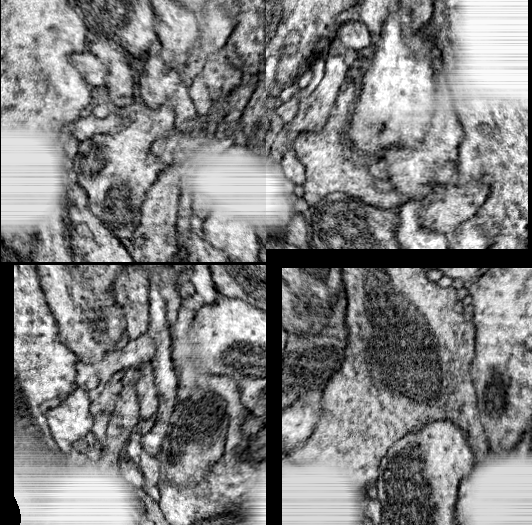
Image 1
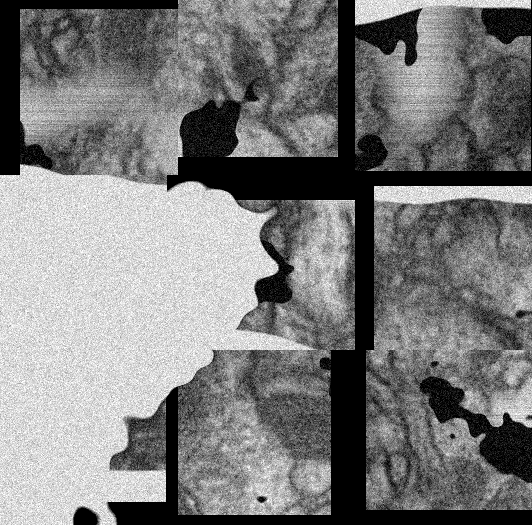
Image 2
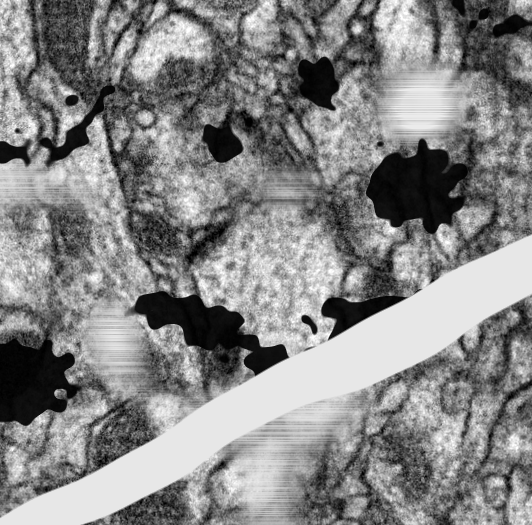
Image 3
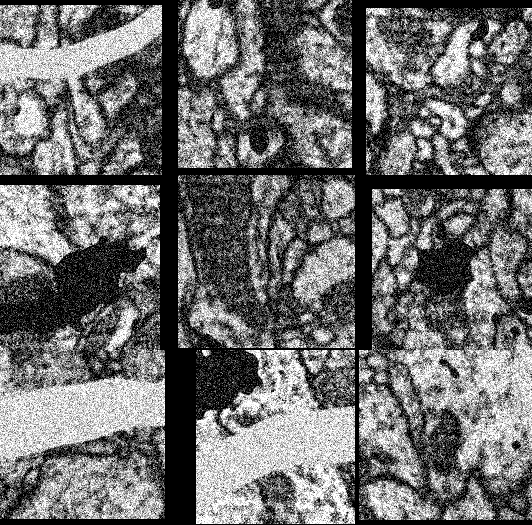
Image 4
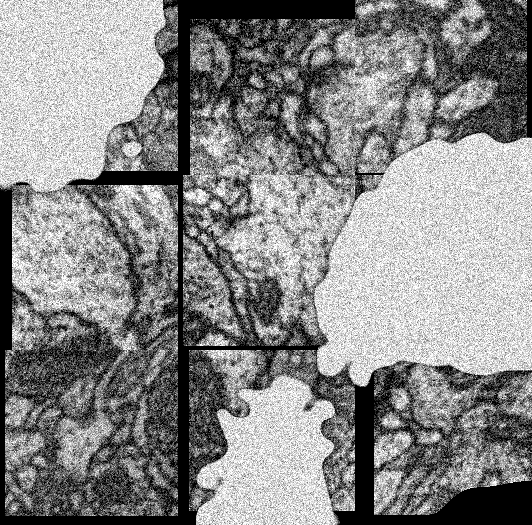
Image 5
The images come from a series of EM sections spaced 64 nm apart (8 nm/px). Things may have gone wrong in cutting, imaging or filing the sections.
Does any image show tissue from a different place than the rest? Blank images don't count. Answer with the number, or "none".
none

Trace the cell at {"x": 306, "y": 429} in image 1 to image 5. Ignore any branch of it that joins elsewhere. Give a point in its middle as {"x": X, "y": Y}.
{"x": 12, "y": 413}

